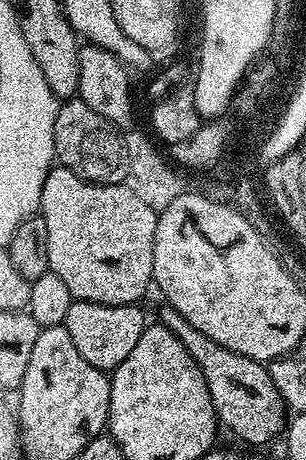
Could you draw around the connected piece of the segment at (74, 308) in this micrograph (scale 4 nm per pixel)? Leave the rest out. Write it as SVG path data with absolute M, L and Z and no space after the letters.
M71 299L64 327L81 356L101 372L110 374L120 366L120 362L124 362L124 358L128 358L128 354L132 354L136 342L140 342L140 334L144 334L148 317L140 309L138 304L108 306L100 302Z

